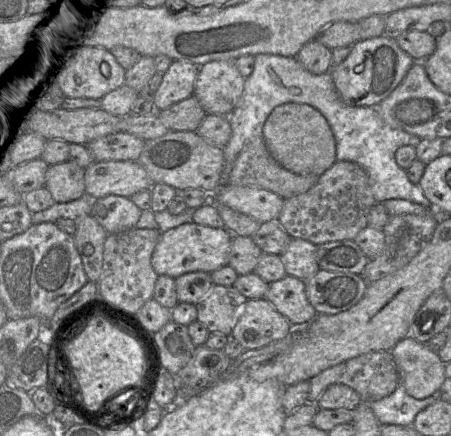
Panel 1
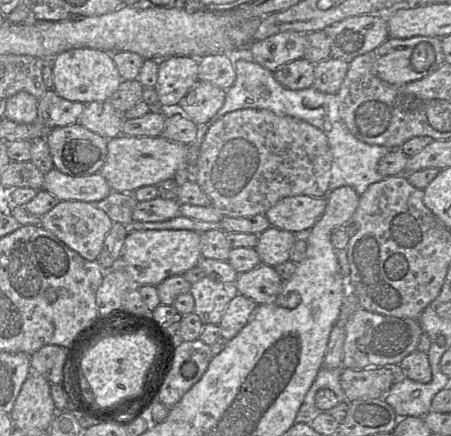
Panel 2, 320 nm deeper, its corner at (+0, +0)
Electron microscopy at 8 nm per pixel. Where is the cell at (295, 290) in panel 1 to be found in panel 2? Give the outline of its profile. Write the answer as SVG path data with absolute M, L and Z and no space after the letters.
M260 264L254 269L238 274L235 281L238 293L257 305L273 301L283 288L283 281L274 267Z

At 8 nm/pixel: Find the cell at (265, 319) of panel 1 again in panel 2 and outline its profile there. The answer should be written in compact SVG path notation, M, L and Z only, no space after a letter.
M241 294L234 297L225 308L220 320L220 337L229 341L235 337L253 316L257 304Z

